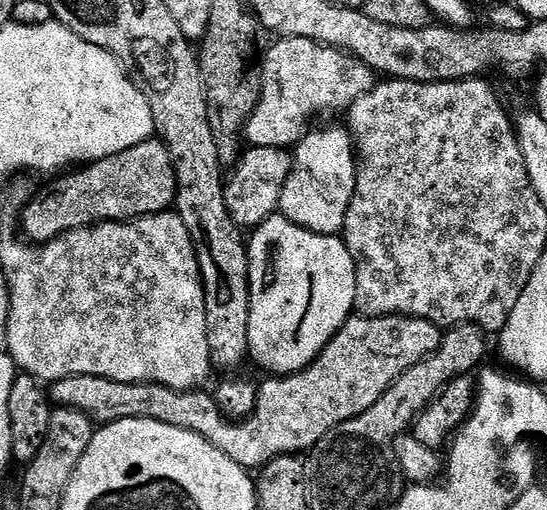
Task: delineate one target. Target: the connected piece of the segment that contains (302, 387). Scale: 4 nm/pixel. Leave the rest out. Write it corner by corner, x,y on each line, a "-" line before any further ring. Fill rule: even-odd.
351,315
346,325
331,338
328,346
324,346
322,353
311,362
309,368
303,372
294,372
290,376
266,378
266,381
261,381
256,410
247,420
237,422
226,419
224,413
216,406
213,395
209,391
206,393
206,390
181,392
163,384
133,384
99,376
69,376
63,380
53,381
49,385
48,395
57,407
80,410
98,426
124,418
152,418
168,426
180,426
180,430
200,434
200,438
216,446
220,454
228,454
228,458
232,458
232,462
236,462
241,468
261,470
278,456
309,453
318,447
320,441
333,428
364,414
368,406
376,406
376,402
380,402
384,393
405,372
412,370
412,366
416,366
437,350
443,335
443,329
427,320
418,320
414,316

